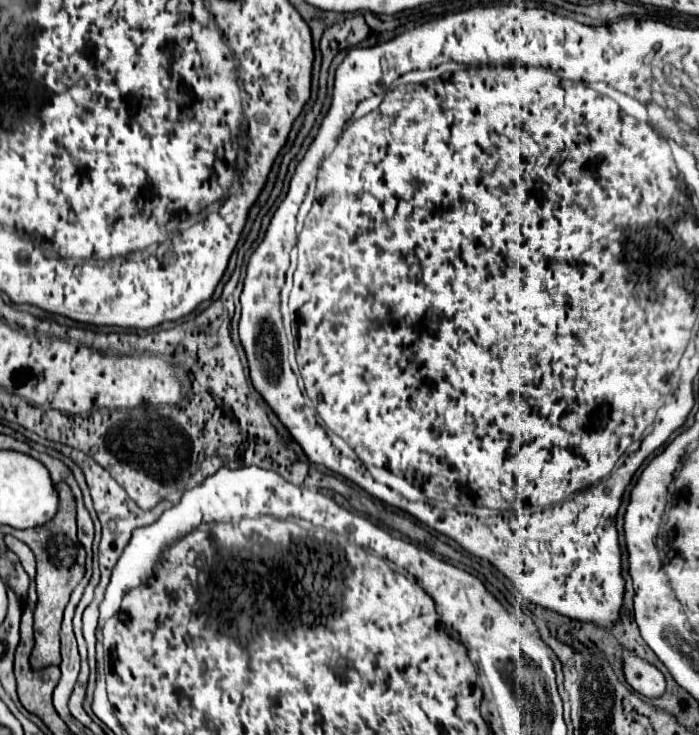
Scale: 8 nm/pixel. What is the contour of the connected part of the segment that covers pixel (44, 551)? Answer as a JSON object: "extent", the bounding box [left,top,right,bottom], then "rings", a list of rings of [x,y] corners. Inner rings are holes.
{"extent":[7,482,85,668],"rings":[[[65,482],[55,484],[59,494],[59,508],[53,520],[39,528],[29,530],[15,530],[7,526],[7,534],[13,534],[21,542],[25,542],[35,558],[37,558],[37,596],[39,602],[35,606],[35,648],[31,654],[33,668],[45,668],[51,664],[61,664],[59,654],[59,628],[63,620],[63,610],[69,602],[71,590],[79,584],[85,574],[85,550],[77,540],[77,526],[75,526],[75,498]]]}

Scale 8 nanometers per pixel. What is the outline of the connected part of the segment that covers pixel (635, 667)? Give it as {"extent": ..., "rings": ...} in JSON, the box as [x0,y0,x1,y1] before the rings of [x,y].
{"extent":[623,654,665,698],"rings":[[[627,654],[623,658],[625,678],[635,692],[647,698],[659,698],[665,692],[665,678],[663,674],[649,662],[641,660],[635,654]]]}

